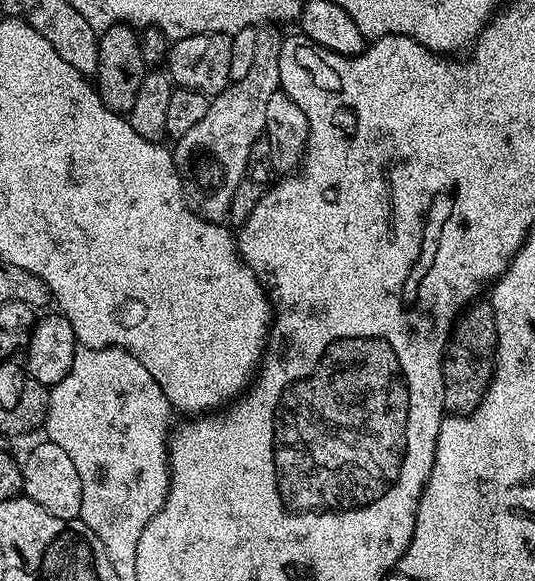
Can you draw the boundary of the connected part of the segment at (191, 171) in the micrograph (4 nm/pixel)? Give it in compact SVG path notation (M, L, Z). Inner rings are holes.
M277 28L258 29L256 56L244 79L227 85L223 93L211 100L208 115L204 115L188 135L173 142L174 162L186 186L187 198L205 220L215 223L227 220L232 195L236 195L236 187L240 187L246 175L252 143L265 134L264 110L268 107L268 99L280 91L280 47L284 37L274 29Z

